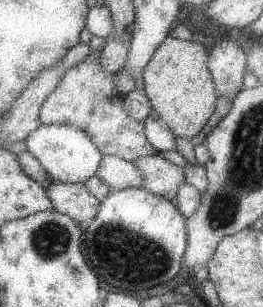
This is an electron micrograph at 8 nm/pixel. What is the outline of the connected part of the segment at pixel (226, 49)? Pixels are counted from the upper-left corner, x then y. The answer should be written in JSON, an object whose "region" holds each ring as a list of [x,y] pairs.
{"region":[[[231,36],[221,37],[220,43],[210,52],[208,64],[219,96],[235,97],[241,91],[246,58],[238,43]]]}

